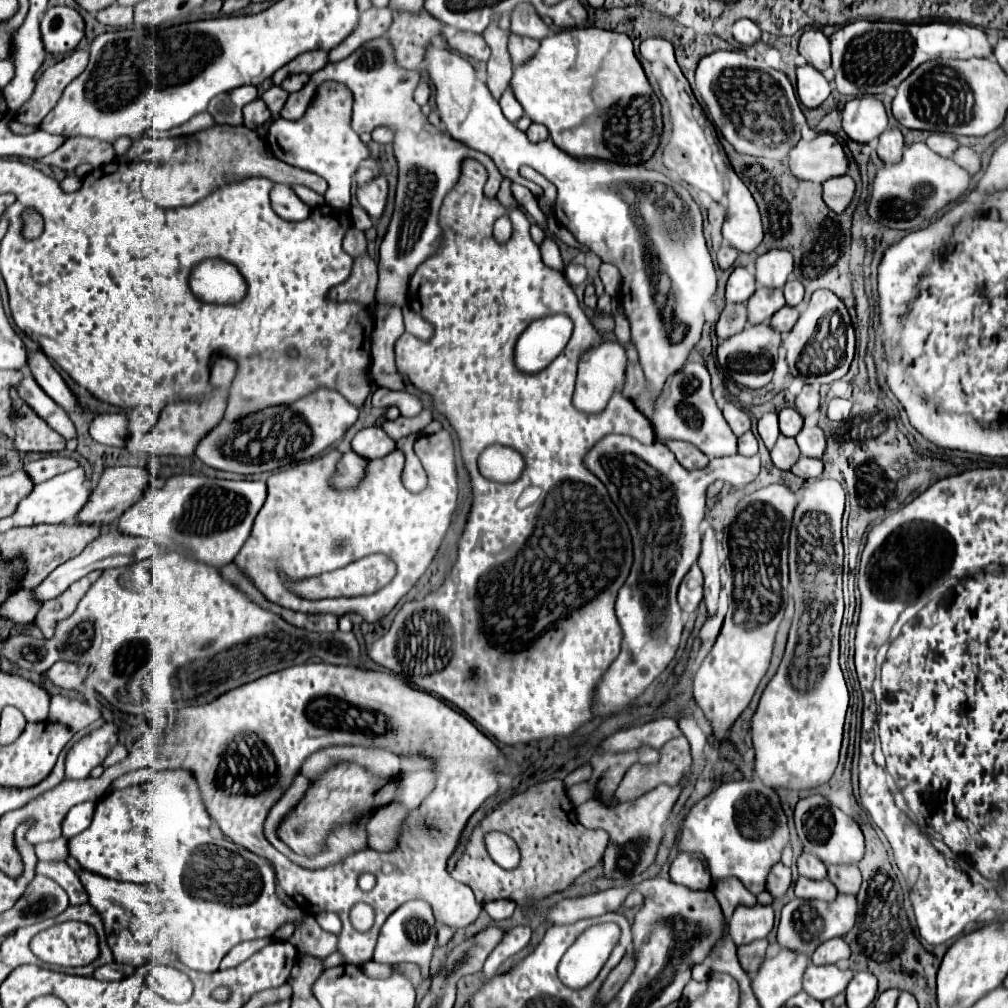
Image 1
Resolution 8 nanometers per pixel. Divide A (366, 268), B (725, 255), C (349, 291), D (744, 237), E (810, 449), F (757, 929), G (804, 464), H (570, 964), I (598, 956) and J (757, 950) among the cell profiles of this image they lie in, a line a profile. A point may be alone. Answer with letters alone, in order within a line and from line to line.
A C
B
D
E
F
G
H I
J

